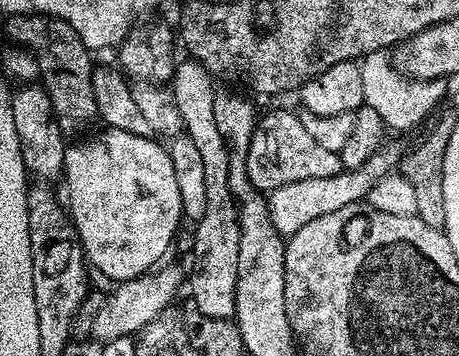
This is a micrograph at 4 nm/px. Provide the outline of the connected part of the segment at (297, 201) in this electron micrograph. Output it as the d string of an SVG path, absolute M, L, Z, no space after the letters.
M380 152L356 170L344 169L337 176L321 176L317 180L297 180L293 184L285 184L270 191L266 200L275 231L280 236L296 234L298 230L305 228L305 224L309 224L309 220L317 220L317 216L329 216L329 212L337 212L337 208L364 201L370 189L377 184L378 178L388 174L392 166L393 158L391 162L386 152Z

